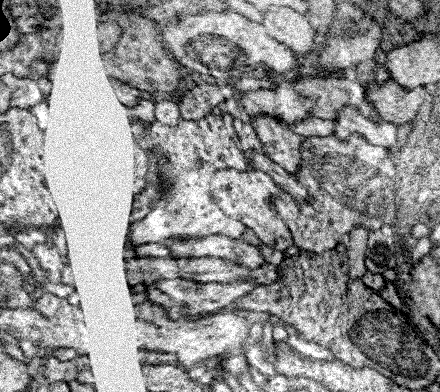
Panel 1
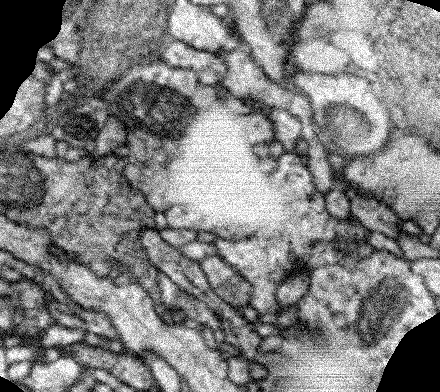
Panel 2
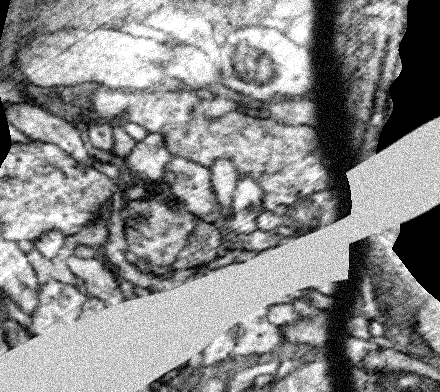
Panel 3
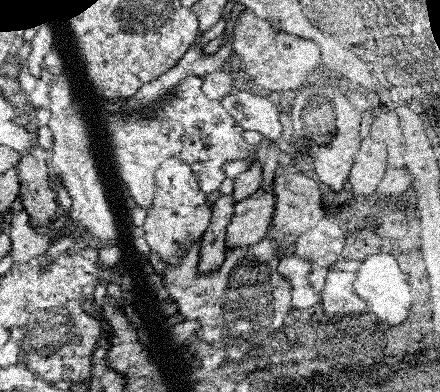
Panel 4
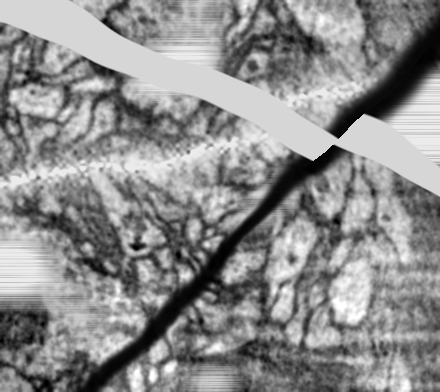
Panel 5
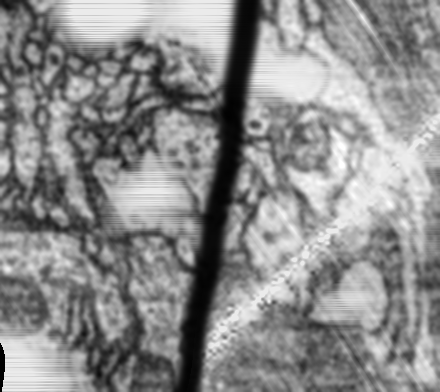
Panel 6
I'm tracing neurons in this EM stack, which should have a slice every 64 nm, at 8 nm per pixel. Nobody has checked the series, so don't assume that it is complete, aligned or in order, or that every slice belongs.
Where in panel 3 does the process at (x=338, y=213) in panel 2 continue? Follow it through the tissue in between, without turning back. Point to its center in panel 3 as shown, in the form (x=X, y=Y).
(x=123, y=143)

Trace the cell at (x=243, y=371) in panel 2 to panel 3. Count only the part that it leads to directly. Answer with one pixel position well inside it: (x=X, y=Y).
(x=56, y=314)

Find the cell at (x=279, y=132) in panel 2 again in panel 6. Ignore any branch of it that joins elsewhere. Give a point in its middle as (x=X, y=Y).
(x=277, y=226)

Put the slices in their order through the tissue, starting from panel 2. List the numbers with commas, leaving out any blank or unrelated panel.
2, 1, 4, 6, 5, 3

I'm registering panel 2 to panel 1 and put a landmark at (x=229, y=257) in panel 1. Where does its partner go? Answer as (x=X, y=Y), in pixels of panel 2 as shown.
(x=195, y=268)

